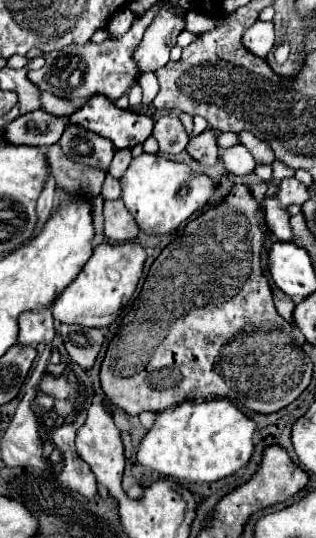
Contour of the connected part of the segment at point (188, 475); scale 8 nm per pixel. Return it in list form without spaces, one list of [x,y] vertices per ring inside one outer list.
[[[215,398],[209,402],[181,402],[173,410],[159,412],[151,430],[143,436],[137,450],[137,464],[159,472],[161,476],[179,480],[179,482],[217,482],[231,474],[235,474],[241,466],[245,466],[253,454],[253,438],[255,422],[251,422],[237,406],[233,406],[225,398]]]

